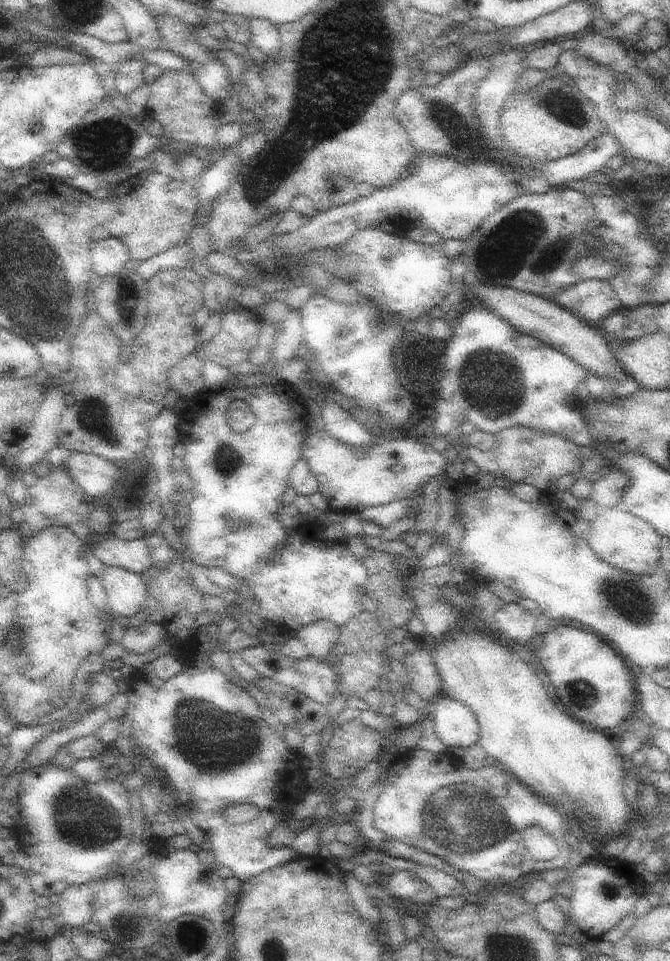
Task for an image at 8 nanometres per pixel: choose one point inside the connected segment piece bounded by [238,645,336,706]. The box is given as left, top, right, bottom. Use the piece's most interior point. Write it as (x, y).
(316, 679)

